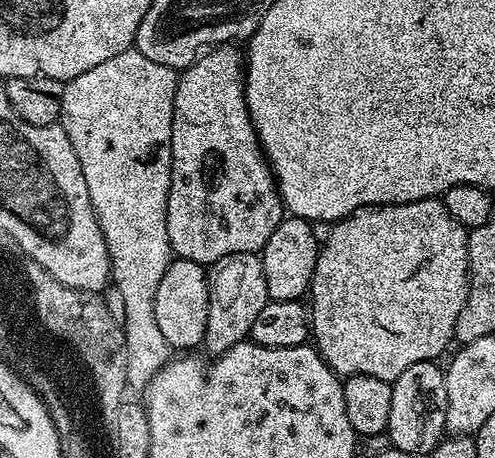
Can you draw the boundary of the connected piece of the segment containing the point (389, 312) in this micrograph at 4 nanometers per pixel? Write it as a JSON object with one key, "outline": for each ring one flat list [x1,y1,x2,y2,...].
{"outline":[[442,198,422,199,412,203,386,203,383,207,364,207,362,211,354,211,345,219,330,228,331,231,322,240,315,266,315,276,309,292,309,310,311,312,311,330,313,343,324,361,334,369,340,377,349,375,364,375,365,377,381,377,381,381,394,383,409,365,430,363,438,360,439,354,455,339,457,317,461,317,461,309,467,300,471,288,471,266,469,265,469,249,467,248,468,228,463,227,449,213]]}

